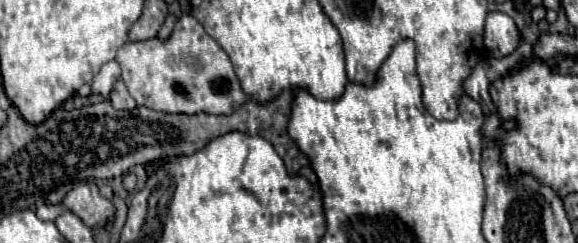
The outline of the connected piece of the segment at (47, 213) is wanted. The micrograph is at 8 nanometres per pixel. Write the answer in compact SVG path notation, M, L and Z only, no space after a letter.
M39 205L37 213L39 213L39 217L41 217L41 219L55 221L55 219L63 213L63 207L61 207L61 205Z

